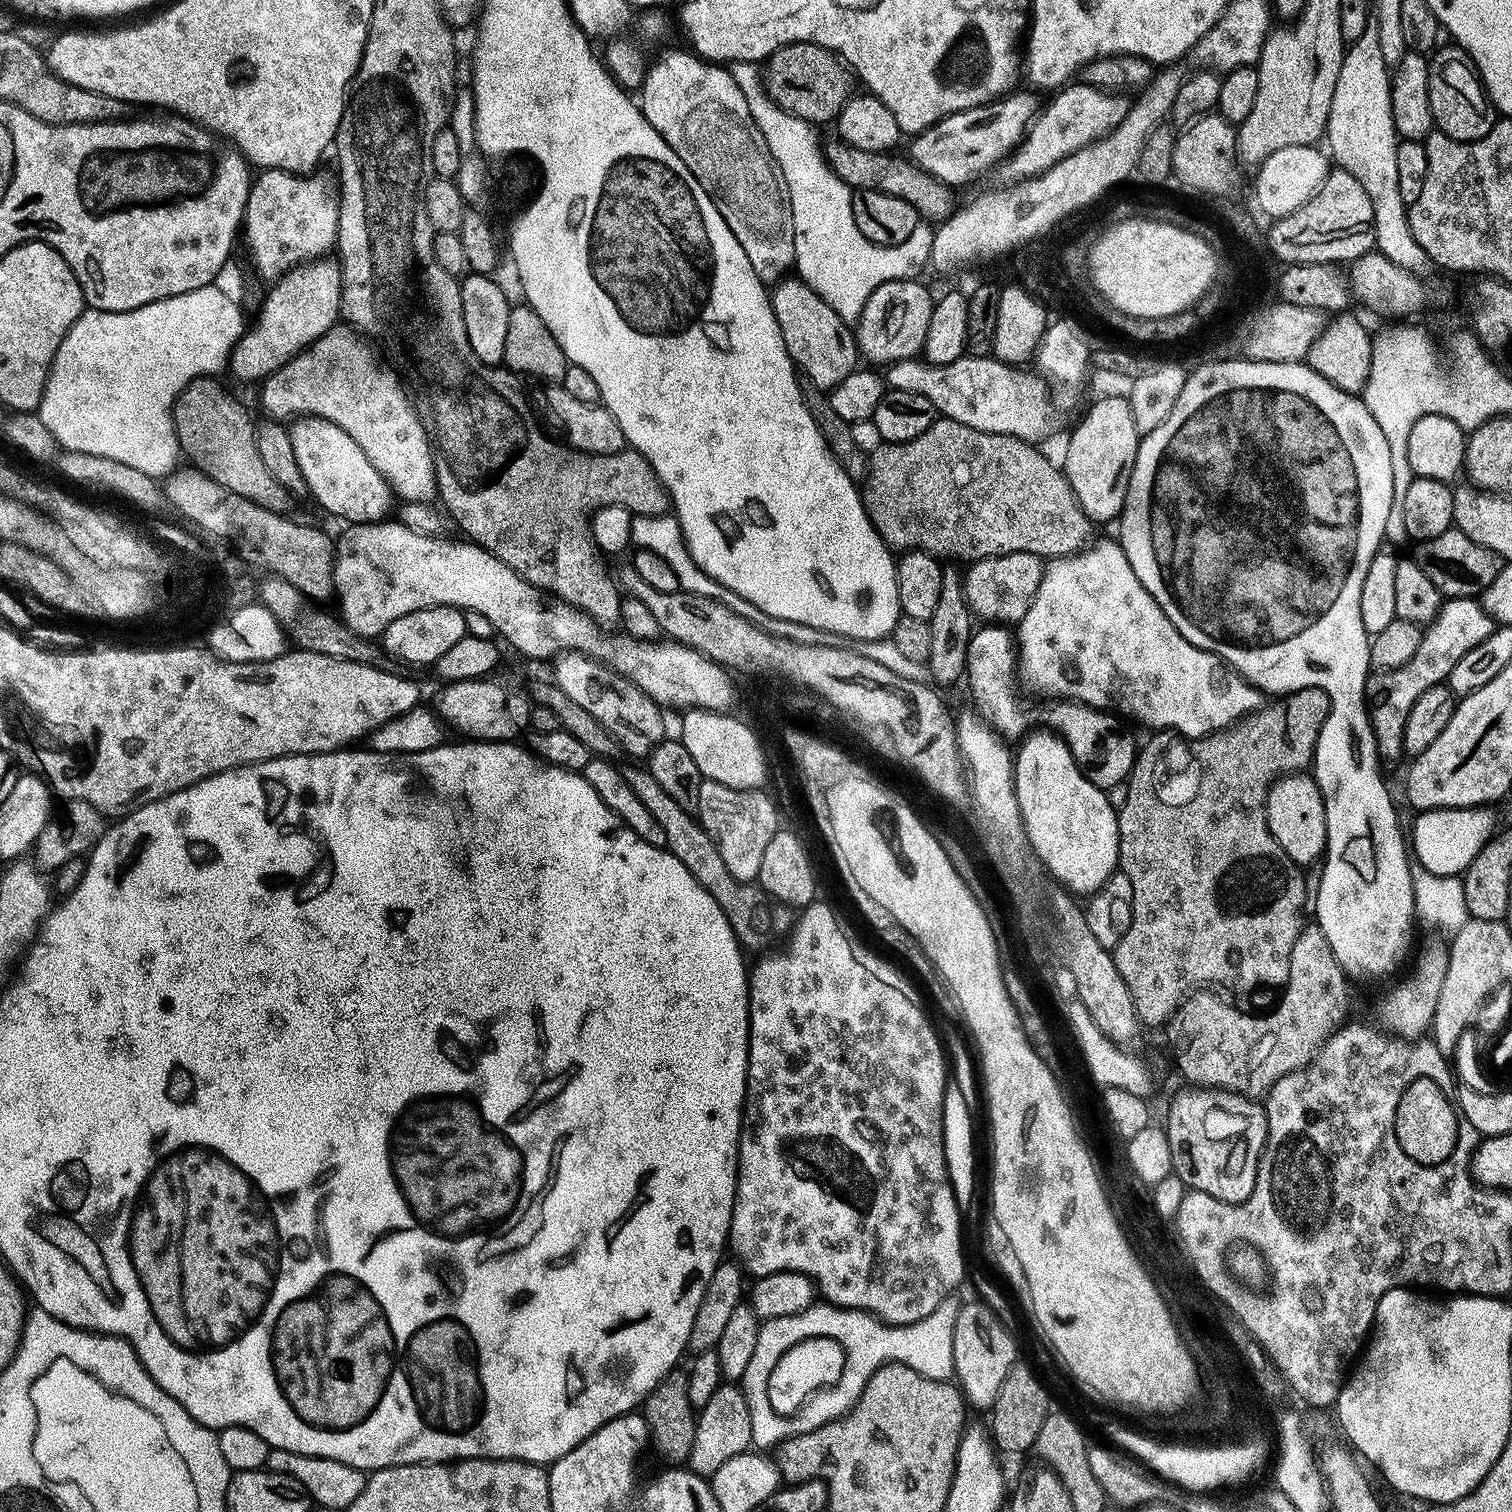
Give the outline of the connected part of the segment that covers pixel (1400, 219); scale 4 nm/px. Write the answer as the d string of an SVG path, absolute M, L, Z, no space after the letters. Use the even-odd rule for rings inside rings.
M1375 26L1368 27L1362 34L1362 38L1351 41L1347 45L1344 53L1344 61L1342 62L1342 70L1338 70L1338 82L1334 85L1334 102L1330 102L1330 114L1328 115L1328 130L1326 133L1327 151L1330 153L1331 159L1336 160L1341 169L1350 174L1354 174L1354 178L1358 178L1358 182L1362 182L1362 187L1366 189L1366 194L1370 194L1370 202L1374 206L1374 230L1376 231L1376 248L1383 254L1390 258L1392 262L1398 266L1402 266L1407 272L1415 274L1424 274L1422 272L1430 268L1430 261L1426 250L1422 250L1422 246L1418 246L1418 242L1414 242L1414 238L1410 234L1410 226L1408 225L1408 213L1406 206L1402 202L1402 194L1398 194L1398 166L1396 165L1396 146L1398 137L1396 134L1396 127L1394 126L1394 118L1392 117L1392 81L1390 79L1390 69L1386 62L1383 61L1381 43L1378 42L1378 30Z

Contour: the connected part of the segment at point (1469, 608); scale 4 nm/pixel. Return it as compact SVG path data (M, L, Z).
M1466 596L1445 599L1440 613L1423 631L1414 658L1410 658L1410 662L1406 662L1401 668L1369 675L1366 692L1384 690L1390 694L1384 700L1384 704L1380 704L1378 700L1370 701L1372 729L1376 731L1376 749L1385 761L1396 760L1399 756L1405 755L1406 718L1410 718L1414 702L1418 702L1418 698L1422 698L1426 690L1430 690L1436 684L1445 683L1452 673L1454 664L1462 662L1462 658L1470 650L1474 650L1474 646L1486 642L1486 638L1490 638L1497 627L1496 621L1484 609L1479 599Z

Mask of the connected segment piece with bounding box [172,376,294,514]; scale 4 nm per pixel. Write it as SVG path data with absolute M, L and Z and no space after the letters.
M199 376L191 380L188 385L181 390L180 396L172 407L172 421L176 427L176 437L180 443L181 453L185 457L189 456L191 463L206 473L214 482L218 482L226 490L230 490L232 495L241 496L258 506L268 508L271 512L284 514L288 507L294 503L291 492L287 492L280 483L266 470L266 465L262 462L262 457L258 455L258 446L254 435L254 423L252 416L236 400L231 400L226 393L220 389L220 384L212 376Z

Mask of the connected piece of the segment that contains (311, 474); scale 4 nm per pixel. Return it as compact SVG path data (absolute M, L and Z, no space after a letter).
M302 416L290 424L294 455L306 478L308 492L332 516L341 516L352 524L371 524L385 519L392 508L394 493L392 485L385 480L376 467L366 458L362 446L329 420L321 416Z

